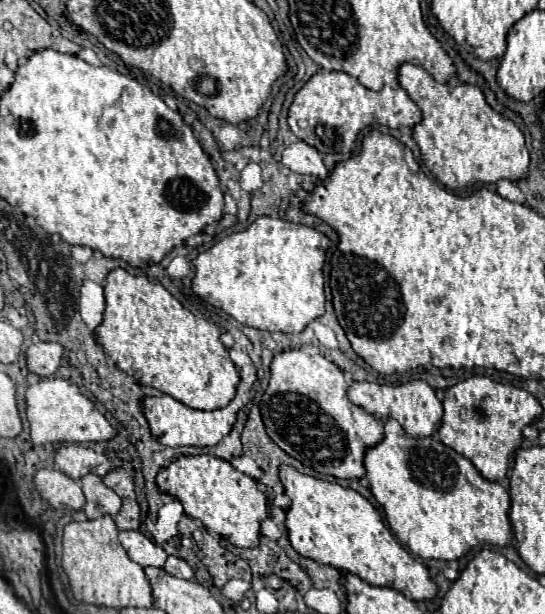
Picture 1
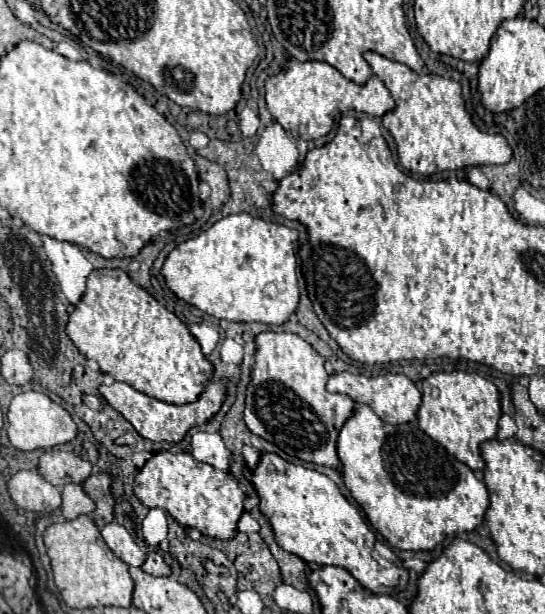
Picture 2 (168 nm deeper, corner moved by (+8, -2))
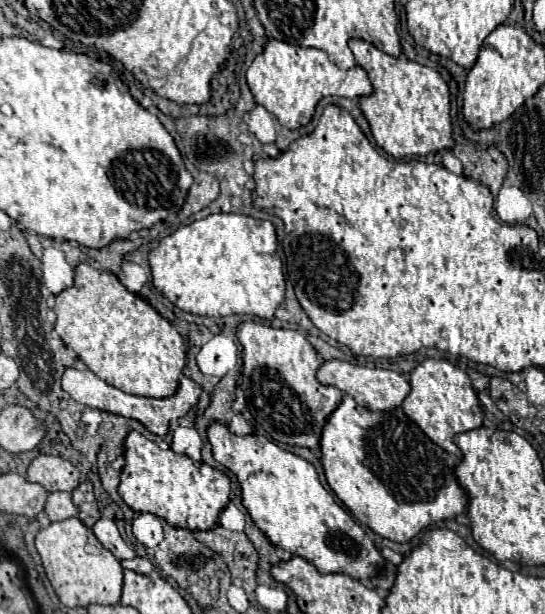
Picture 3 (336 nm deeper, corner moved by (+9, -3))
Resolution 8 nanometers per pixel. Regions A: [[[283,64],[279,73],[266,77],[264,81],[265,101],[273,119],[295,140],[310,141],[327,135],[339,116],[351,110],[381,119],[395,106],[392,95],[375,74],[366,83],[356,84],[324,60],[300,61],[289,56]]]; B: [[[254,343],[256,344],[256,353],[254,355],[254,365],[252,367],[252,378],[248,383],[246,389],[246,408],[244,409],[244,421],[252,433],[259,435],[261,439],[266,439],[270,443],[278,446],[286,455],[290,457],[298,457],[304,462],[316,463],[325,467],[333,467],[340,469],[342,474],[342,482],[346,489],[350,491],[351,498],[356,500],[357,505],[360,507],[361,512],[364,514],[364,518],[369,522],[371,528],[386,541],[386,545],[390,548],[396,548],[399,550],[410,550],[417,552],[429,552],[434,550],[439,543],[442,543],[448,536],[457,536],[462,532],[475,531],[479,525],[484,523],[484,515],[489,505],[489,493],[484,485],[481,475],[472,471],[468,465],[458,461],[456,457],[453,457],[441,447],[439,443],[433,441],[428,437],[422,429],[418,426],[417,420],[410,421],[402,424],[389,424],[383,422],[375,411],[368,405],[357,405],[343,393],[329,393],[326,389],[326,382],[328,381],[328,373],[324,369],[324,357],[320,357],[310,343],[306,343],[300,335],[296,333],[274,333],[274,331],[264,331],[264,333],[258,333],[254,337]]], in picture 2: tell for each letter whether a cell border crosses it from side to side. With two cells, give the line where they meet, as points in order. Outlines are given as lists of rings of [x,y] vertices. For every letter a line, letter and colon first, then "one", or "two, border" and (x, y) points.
A: one
B: two, border (357, 405), (344, 420), (336, 436), (335, 451), (340, 468)

